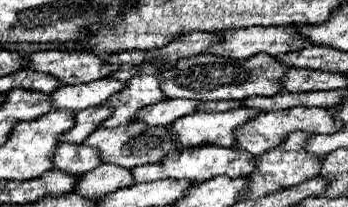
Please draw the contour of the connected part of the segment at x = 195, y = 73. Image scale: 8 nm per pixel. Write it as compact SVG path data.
M192 55L190 59L178 59L178 63L160 73L162 93L166 99L196 99L196 101L220 101L220 99L246 99L252 95L276 95L282 91L280 79L288 71L270 55L254 55L250 59L224 59L212 55Z

